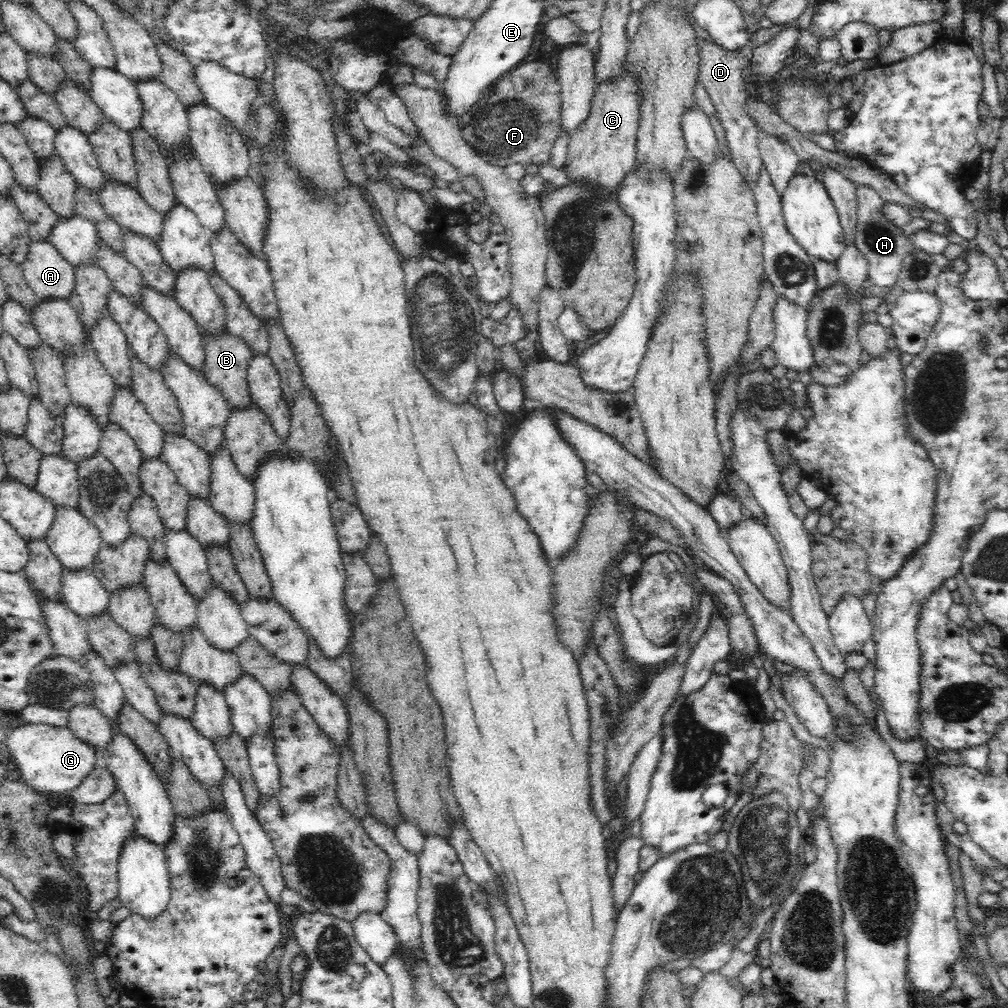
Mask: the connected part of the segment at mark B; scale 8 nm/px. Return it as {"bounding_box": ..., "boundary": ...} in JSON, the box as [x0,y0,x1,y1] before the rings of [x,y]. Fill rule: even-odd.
{"bounding_box":[202,328,254,409],"boundary":[[[227,328],[219,335],[204,335],[202,346],[205,350],[202,370],[204,376],[208,382],[212,383],[212,386],[224,395],[224,399],[228,401],[228,406],[241,409],[254,405],[247,381],[248,365],[253,355],[252,349],[242,339],[228,333]]]}

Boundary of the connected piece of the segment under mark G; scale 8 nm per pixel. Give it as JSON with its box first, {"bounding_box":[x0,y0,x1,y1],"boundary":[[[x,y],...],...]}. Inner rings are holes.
{"bounding_box":[5,723,96,794],"boundary":[[[26,723],[13,729],[5,739],[5,755],[16,777],[39,793],[62,794],[74,790],[94,768],[96,749],[78,739],[66,726]]]}

